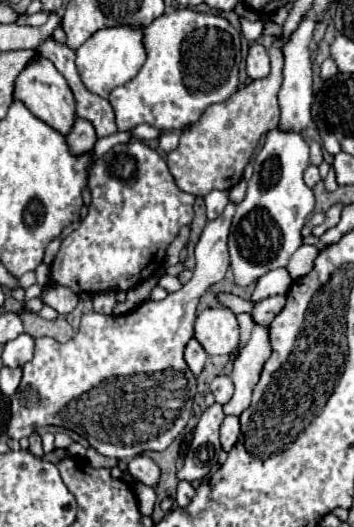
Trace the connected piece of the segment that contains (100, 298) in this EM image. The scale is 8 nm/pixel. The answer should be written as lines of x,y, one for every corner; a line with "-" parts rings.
97,292
93,294
93,310
99,314
111,314
115,308
115,292

